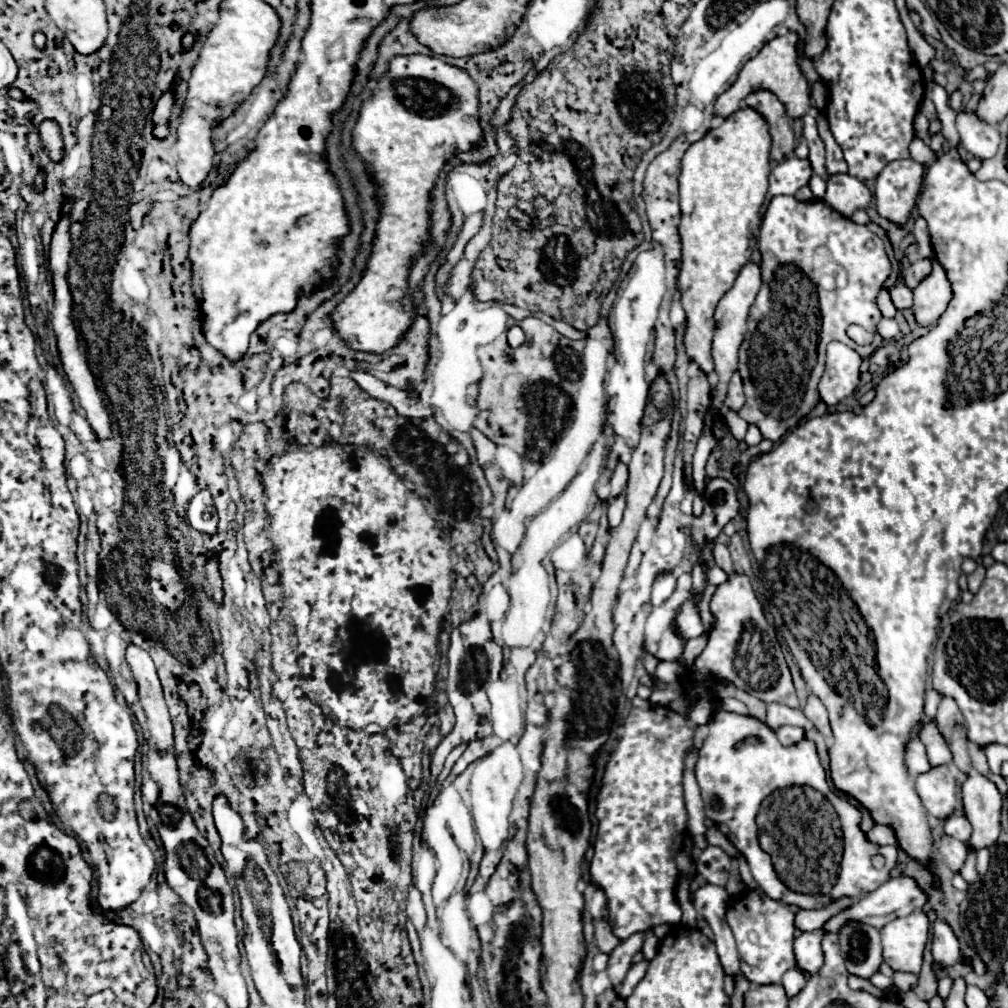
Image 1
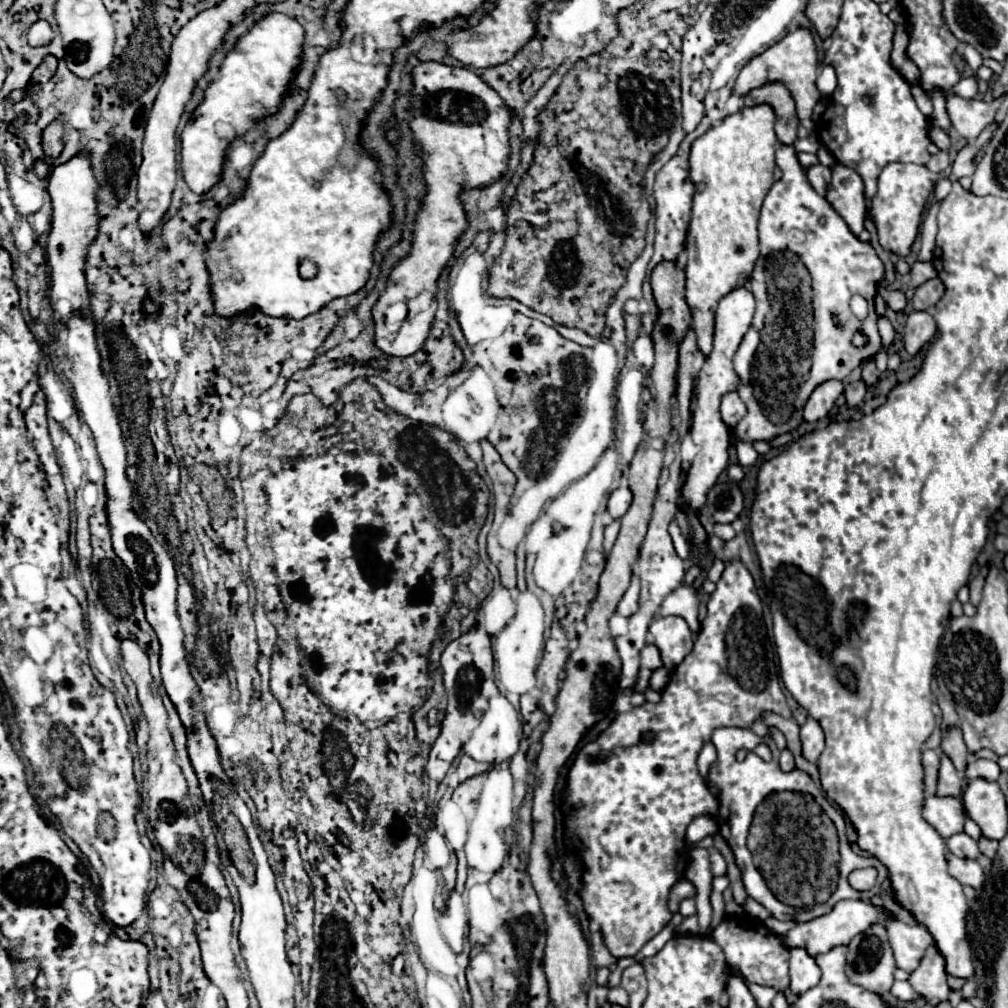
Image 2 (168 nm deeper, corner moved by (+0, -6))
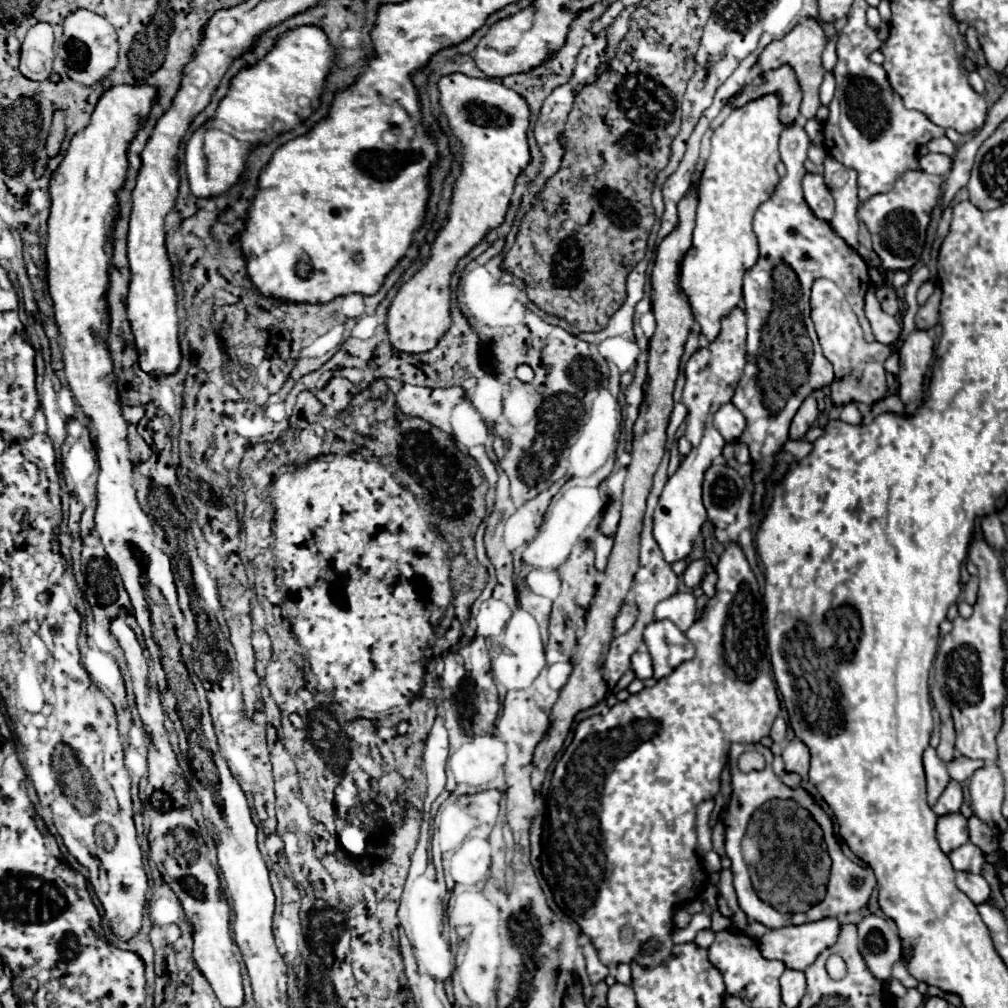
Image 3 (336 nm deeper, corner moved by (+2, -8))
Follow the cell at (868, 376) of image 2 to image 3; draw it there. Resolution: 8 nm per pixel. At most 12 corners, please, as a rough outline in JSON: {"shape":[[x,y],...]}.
{"shape":[[816,280],[810,296],[832,402],[886,394],[890,346],[868,344],[842,290]]}

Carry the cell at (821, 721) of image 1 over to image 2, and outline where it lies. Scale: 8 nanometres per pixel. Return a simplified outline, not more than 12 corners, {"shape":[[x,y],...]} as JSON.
{"shape":[[808,716],[800,728],[802,756],[816,762],[824,750],[824,734]]}

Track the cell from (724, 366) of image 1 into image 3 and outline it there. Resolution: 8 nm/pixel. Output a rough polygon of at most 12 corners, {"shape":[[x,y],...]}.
{"shape":[[734,308],[686,364],[690,454],[654,510],[666,562],[686,558],[706,522],[704,472],[722,456],[714,412],[746,364]]}

